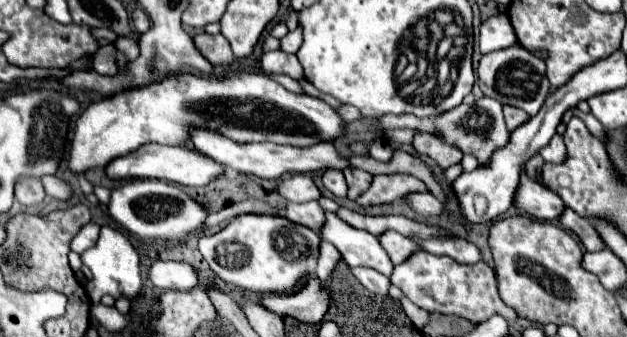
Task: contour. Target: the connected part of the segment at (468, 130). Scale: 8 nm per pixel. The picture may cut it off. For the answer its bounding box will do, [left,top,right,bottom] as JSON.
[378,97,508,165]

